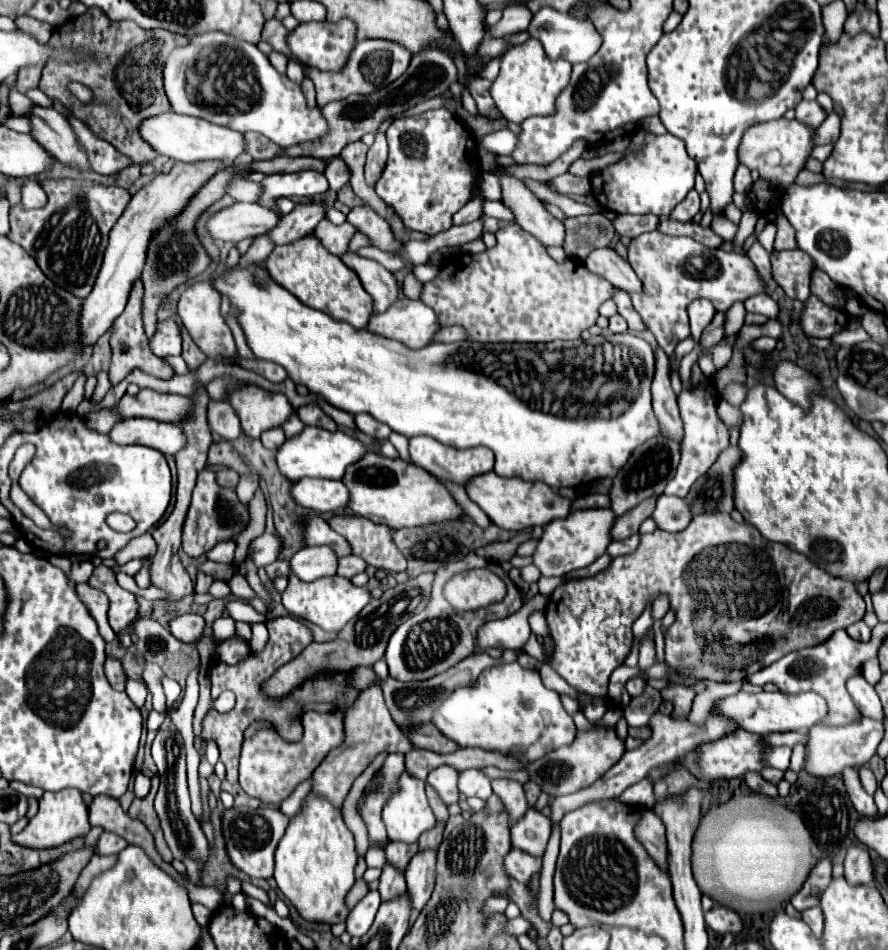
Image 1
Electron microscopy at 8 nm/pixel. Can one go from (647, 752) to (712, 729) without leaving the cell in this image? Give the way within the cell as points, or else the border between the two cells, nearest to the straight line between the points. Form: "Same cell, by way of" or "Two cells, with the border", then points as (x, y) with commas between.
Same cell, by way of (690, 729), (711, 732)

